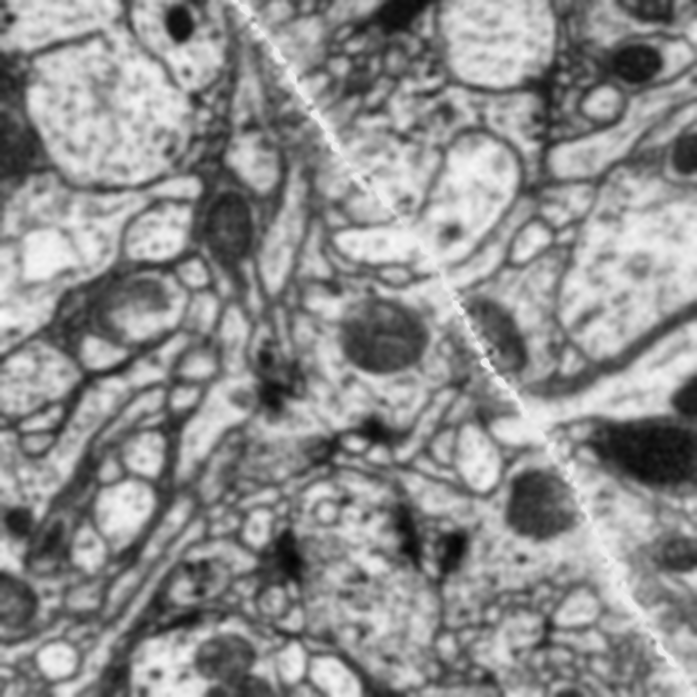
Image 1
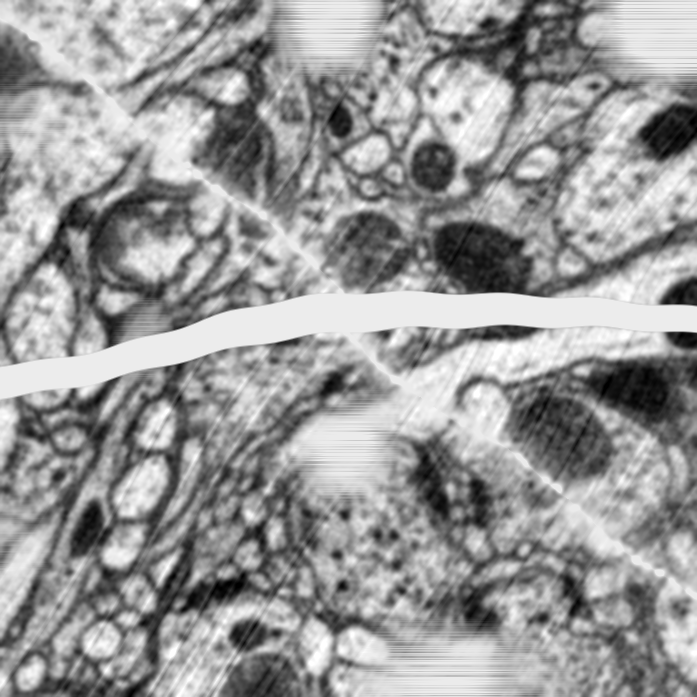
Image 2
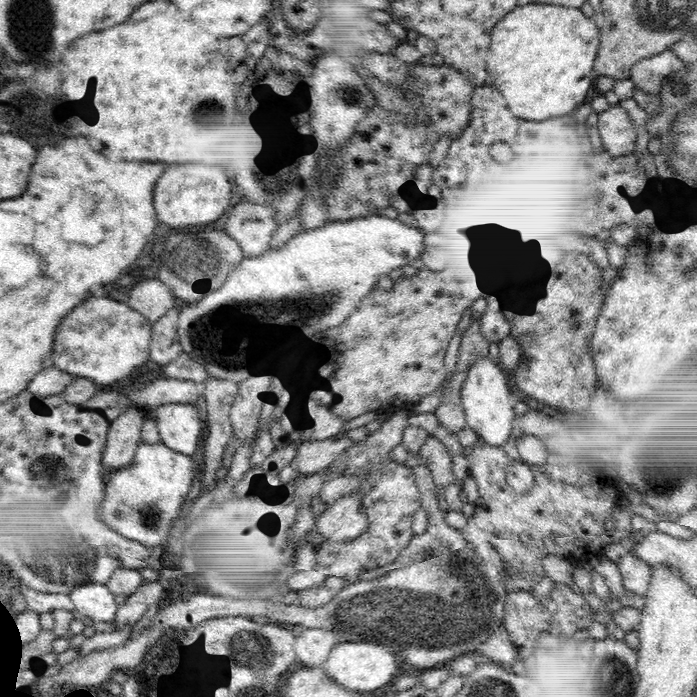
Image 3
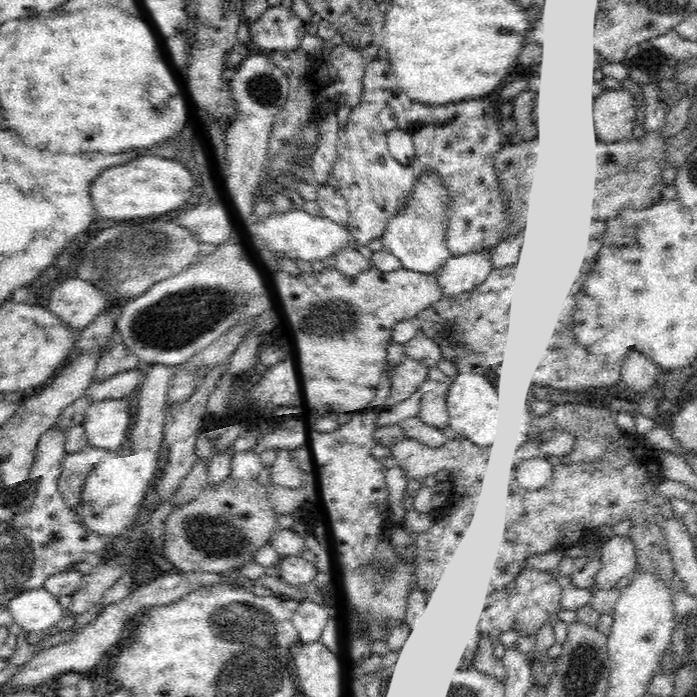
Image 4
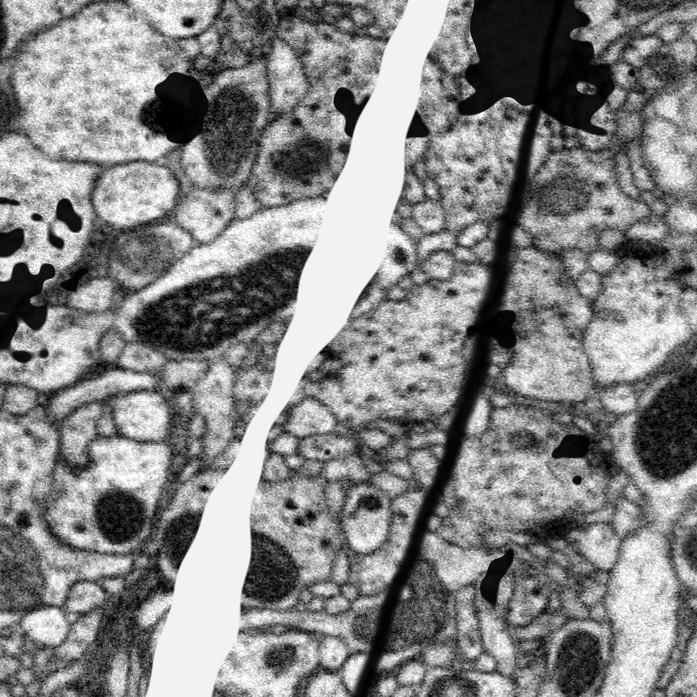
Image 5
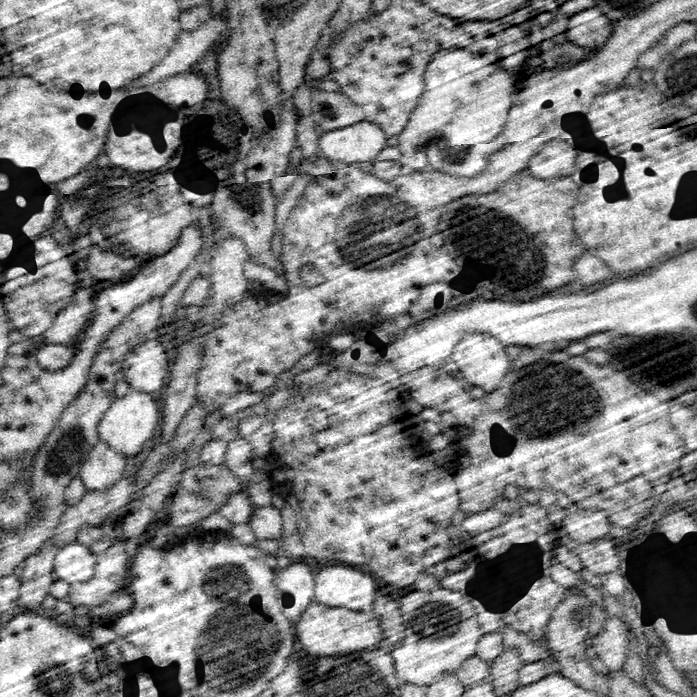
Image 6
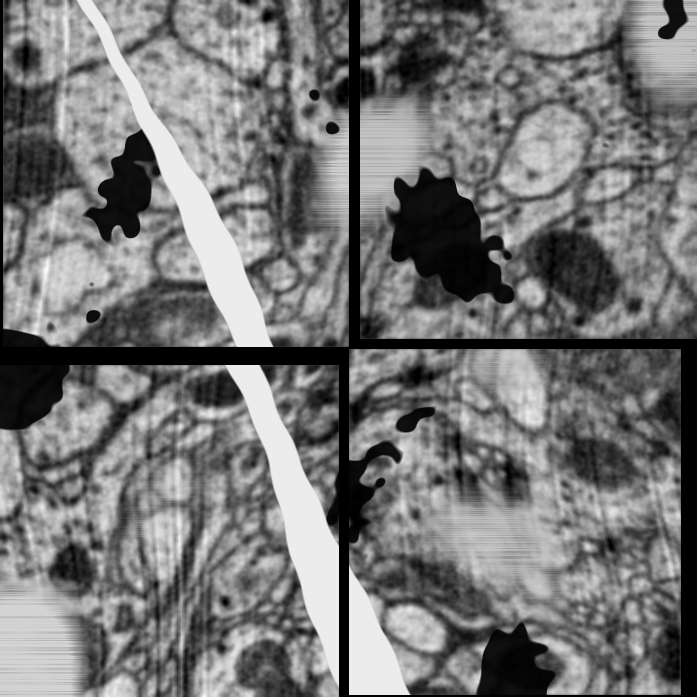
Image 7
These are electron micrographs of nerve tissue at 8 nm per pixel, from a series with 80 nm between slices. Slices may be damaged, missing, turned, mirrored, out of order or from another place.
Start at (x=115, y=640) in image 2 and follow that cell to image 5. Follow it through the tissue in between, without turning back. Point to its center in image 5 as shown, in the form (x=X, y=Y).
(x=49, y=627)

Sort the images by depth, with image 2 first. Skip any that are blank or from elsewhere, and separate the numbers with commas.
2, 6, 1, 7, 4, 3, 5

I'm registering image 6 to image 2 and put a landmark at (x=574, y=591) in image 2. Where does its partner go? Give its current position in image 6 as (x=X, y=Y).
(x=558, y=539)

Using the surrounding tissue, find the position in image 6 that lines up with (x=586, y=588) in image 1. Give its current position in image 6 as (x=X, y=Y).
(x=593, y=492)

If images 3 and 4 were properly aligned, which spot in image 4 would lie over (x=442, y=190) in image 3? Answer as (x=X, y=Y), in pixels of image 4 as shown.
(x=346, y=185)

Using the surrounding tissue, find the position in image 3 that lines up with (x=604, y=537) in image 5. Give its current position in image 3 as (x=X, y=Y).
(x=632, y=559)

